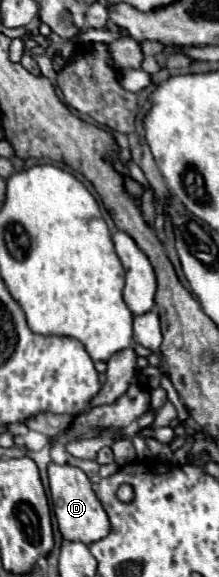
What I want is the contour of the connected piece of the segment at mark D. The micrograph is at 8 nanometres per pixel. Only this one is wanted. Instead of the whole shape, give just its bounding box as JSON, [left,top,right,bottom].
[48,462,110,544]

